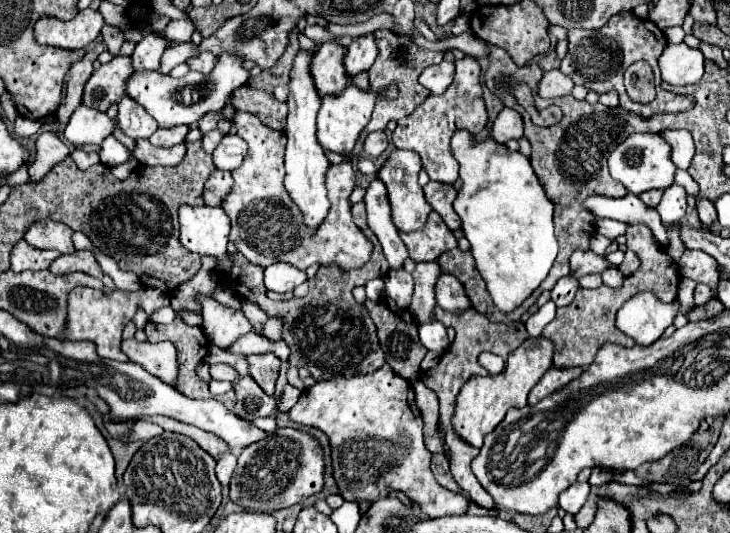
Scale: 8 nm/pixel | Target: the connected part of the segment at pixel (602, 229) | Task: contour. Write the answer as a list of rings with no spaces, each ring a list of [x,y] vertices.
[[[598,218],[598,220],[596,220],[596,230],[598,230],[602,236],[614,240],[614,238],[618,238],[620,234],[624,234],[626,224],[624,224],[624,222],[616,222],[616,220],[608,220],[608,218]]]

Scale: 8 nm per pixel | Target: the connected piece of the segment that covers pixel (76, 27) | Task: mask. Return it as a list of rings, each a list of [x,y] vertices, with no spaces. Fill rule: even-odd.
[[[82,10],[72,20],[60,22],[54,18],[42,18],[34,26],[34,38],[42,46],[54,46],[62,50],[86,48],[104,26],[104,18],[98,10]]]

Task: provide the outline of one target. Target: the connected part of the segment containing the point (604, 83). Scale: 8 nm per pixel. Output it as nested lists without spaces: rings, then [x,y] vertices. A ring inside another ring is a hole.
[[[624,12],[624,14],[612,16],[608,20],[608,24],[602,26],[600,30],[570,30],[570,34],[568,34],[568,56],[562,60],[566,64],[566,60],[570,58],[570,70],[566,70],[566,66],[560,66],[560,70],[566,76],[570,76],[574,80],[574,84],[584,84],[588,90],[594,90],[598,94],[604,94],[608,90],[616,90],[620,94],[620,106],[624,110],[632,110],[632,112],[636,112],[644,118],[648,118],[652,114],[660,114],[660,112],[690,110],[692,106],[676,106],[676,94],[662,90],[660,84],[658,84],[658,80],[660,80],[658,58],[660,58],[664,46],[666,46],[666,36],[664,36],[662,30],[658,30],[656,24],[638,18],[634,12]],[[638,60],[646,60],[654,68],[656,92],[658,92],[654,104],[636,104],[636,102],[632,102],[626,94],[624,84],[622,84],[624,70],[630,64],[638,62]],[[600,64],[602,64],[602,70],[600,70]],[[572,66],[574,66],[574,72],[572,72]],[[658,104],[662,104],[662,106],[658,106]]]

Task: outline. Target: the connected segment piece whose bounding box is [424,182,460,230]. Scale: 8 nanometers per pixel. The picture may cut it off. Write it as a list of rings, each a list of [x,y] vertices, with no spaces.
[[[428,182],[424,186],[424,198],[432,206],[432,210],[436,210],[442,216],[444,224],[450,230],[460,228],[460,218],[456,218],[456,212],[452,208],[452,202],[456,198],[456,188],[454,186],[444,186],[440,182]]]

